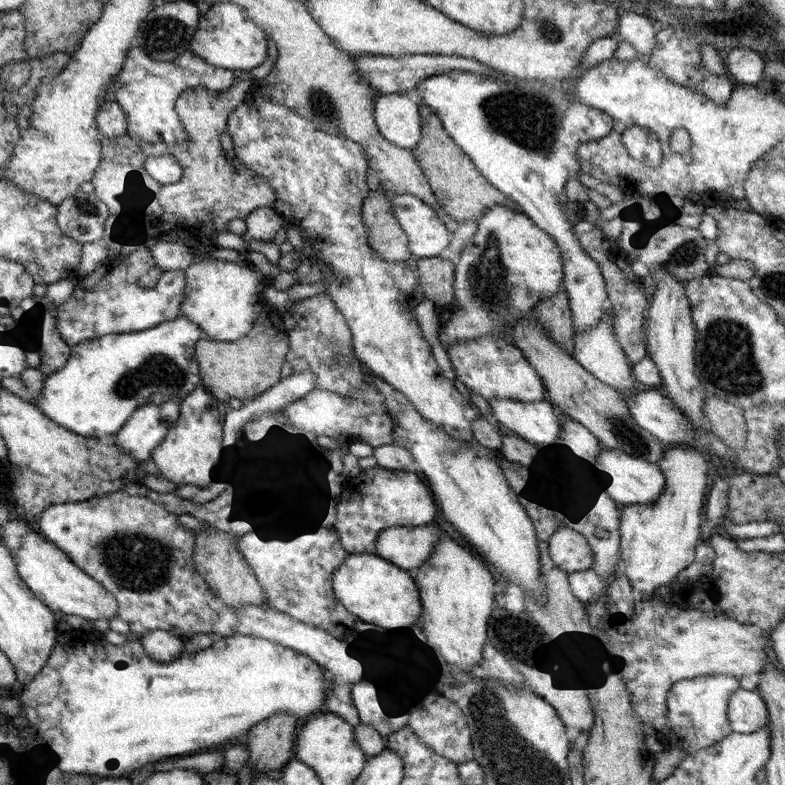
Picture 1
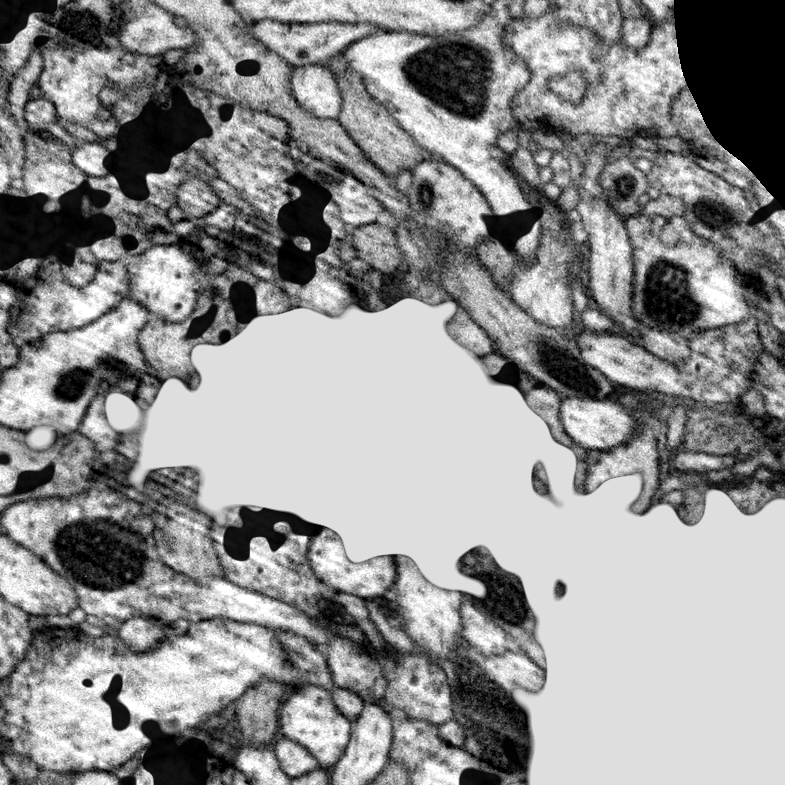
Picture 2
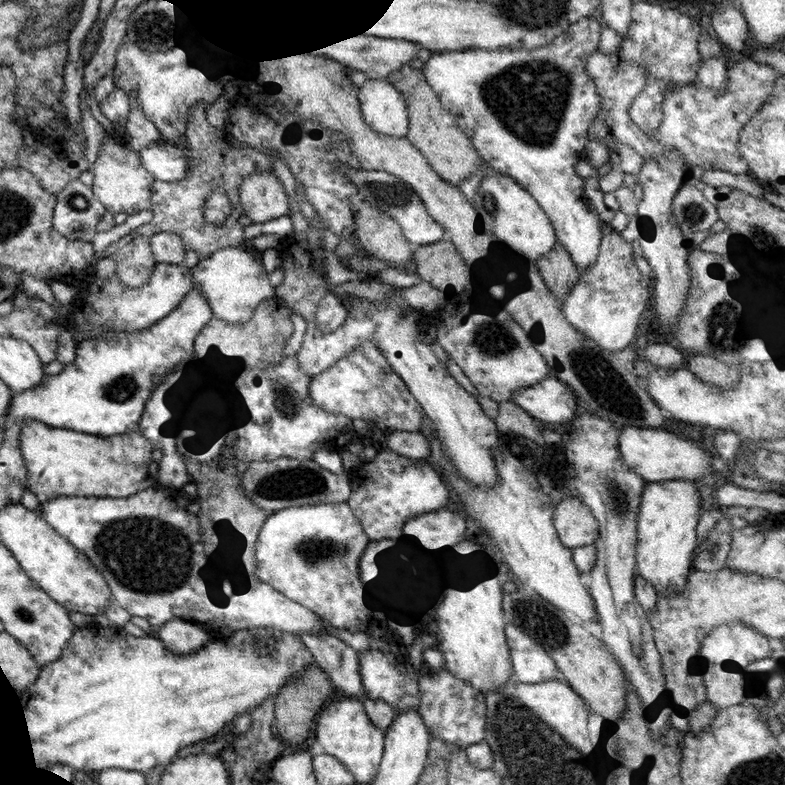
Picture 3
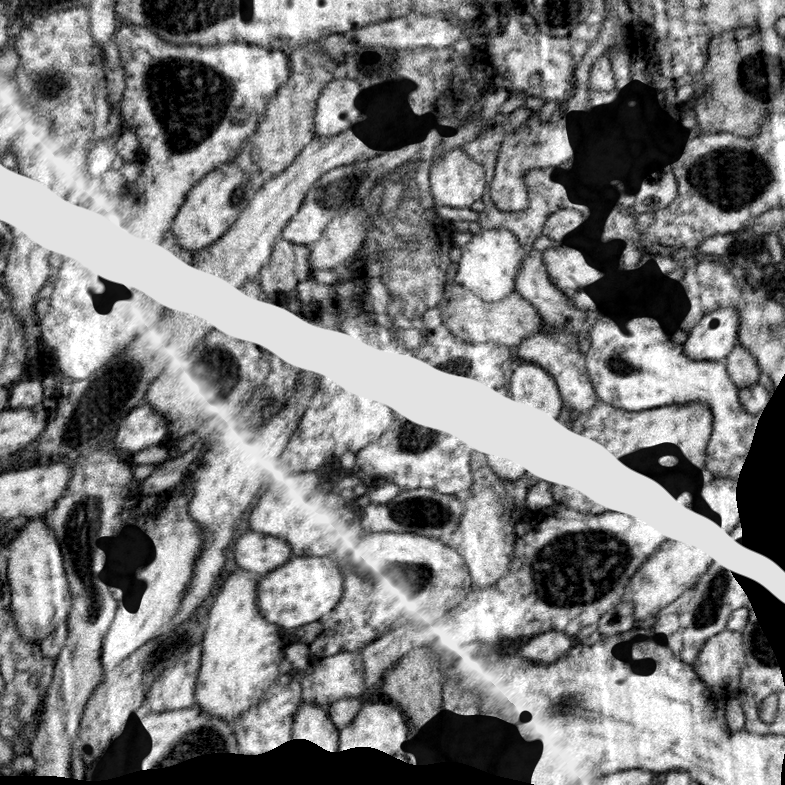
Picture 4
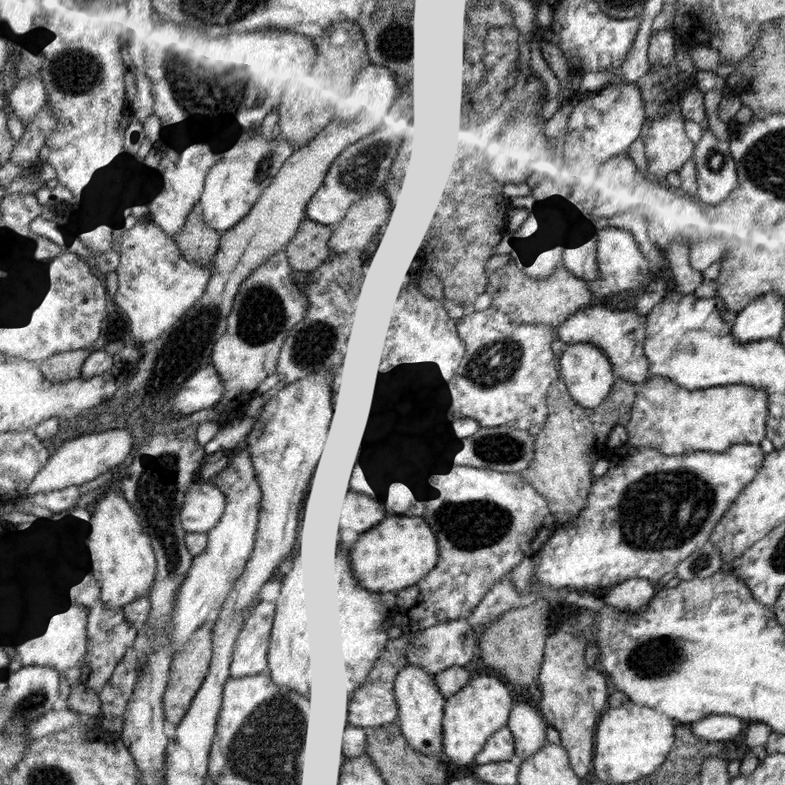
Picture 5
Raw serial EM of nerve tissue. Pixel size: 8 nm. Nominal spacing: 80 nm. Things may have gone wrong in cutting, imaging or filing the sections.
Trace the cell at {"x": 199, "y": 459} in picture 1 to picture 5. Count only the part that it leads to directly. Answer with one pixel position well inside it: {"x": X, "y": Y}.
{"x": 585, "y": 370}

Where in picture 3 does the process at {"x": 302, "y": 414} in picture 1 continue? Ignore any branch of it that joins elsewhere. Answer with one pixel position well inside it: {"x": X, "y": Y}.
{"x": 363, "y": 386}

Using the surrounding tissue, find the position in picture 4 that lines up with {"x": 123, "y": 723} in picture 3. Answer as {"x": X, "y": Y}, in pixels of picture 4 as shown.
{"x": 614, "y": 726}

